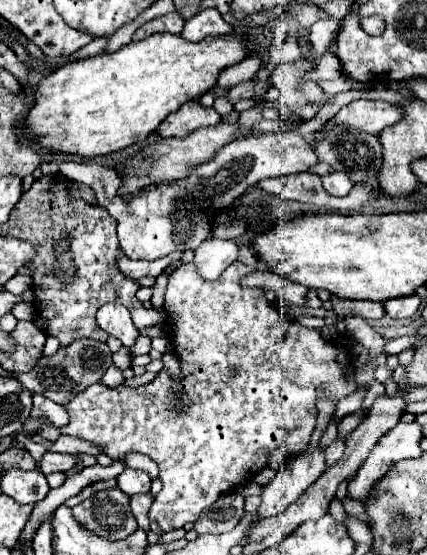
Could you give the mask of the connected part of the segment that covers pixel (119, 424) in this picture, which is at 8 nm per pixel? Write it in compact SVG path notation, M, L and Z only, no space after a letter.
M236 260L214 282L202 280L194 264L184 264L168 276L164 300L166 310L174 314L168 338L180 358L182 382L170 380L166 372L160 372L154 382L136 388L118 386L112 390L104 384L94 384L64 406L70 414L70 424L60 428L62 434L102 446L104 454L112 460L122 460L128 452L140 452L158 464L162 490L154 496L148 516L158 522L164 532L192 524L220 494L252 480L256 472L266 466L270 452L282 444L288 446L290 454L304 452L316 428L316 398L320 392L338 402L360 390L350 374L352 354L348 356L346 346L324 340L320 330L284 320L262 290L240 286L240 280L254 270L258 268Z

